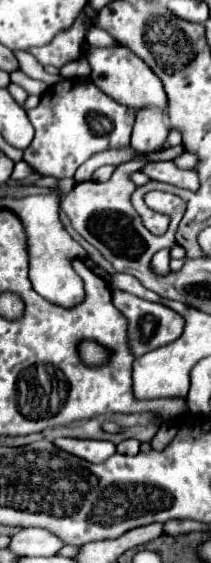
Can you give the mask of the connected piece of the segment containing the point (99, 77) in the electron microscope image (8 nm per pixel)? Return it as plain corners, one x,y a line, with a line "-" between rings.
117,44
113,48
89,48
87,60
91,64
91,82
103,90
107,96
111,96
115,102
133,108
135,112
143,108
157,108
161,112
167,112
167,96
163,90
163,84
159,76
133,52
129,52
125,46

